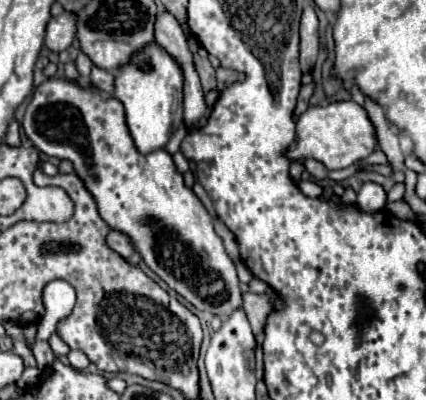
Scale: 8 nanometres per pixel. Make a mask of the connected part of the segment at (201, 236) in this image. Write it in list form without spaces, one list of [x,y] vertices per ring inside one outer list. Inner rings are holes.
[[[52,77],[34,91],[22,125],[34,147],[38,147],[48,157],[68,159],[74,165],[74,173],[82,179],[94,197],[100,217],[108,223],[110,229],[120,231],[130,239],[134,251],[162,281],[166,281],[170,289],[190,301],[196,309],[216,315],[230,315],[236,307],[242,305],[242,291],[238,287],[234,263],[226,255],[220,237],[214,233],[212,217],[194,191],[186,187],[182,173],[176,169],[172,155],[166,149],[142,155],[134,147],[134,139],[130,139],[130,131],[126,127],[124,107],[118,103],[118,99],[102,99],[102,95],[90,85]]]

